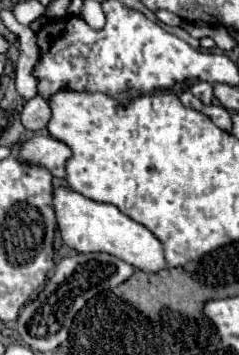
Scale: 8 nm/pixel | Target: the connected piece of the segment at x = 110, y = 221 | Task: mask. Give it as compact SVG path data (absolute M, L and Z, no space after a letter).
M55 187L53 189L53 209L55 209L55 217L57 217L57 229L67 247L71 247L79 253L95 253L95 251L111 253L141 271L159 271L159 269L167 267L159 239L147 227L143 227L141 223L137 223L131 217L127 217L125 213L121 213L115 205L97 203L97 201L83 197L77 191L71 191L65 187Z

